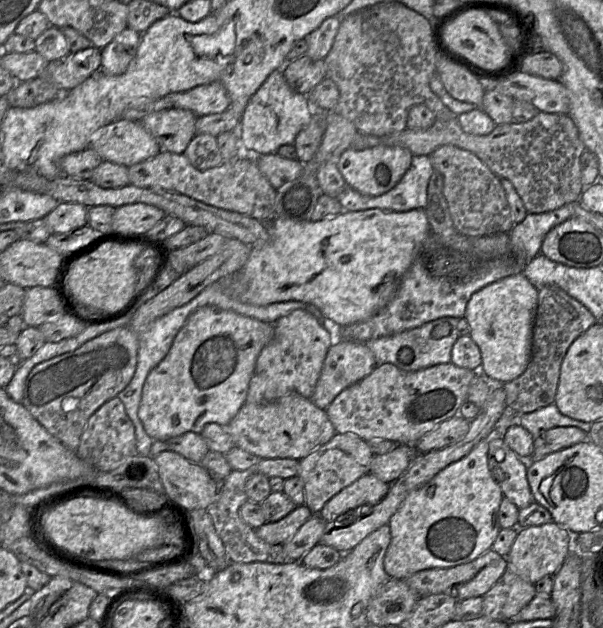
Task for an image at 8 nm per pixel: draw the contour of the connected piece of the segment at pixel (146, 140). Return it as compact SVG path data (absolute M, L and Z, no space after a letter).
M118 119L92 136L90 148L103 161L130 167L158 155L161 148L140 121Z

